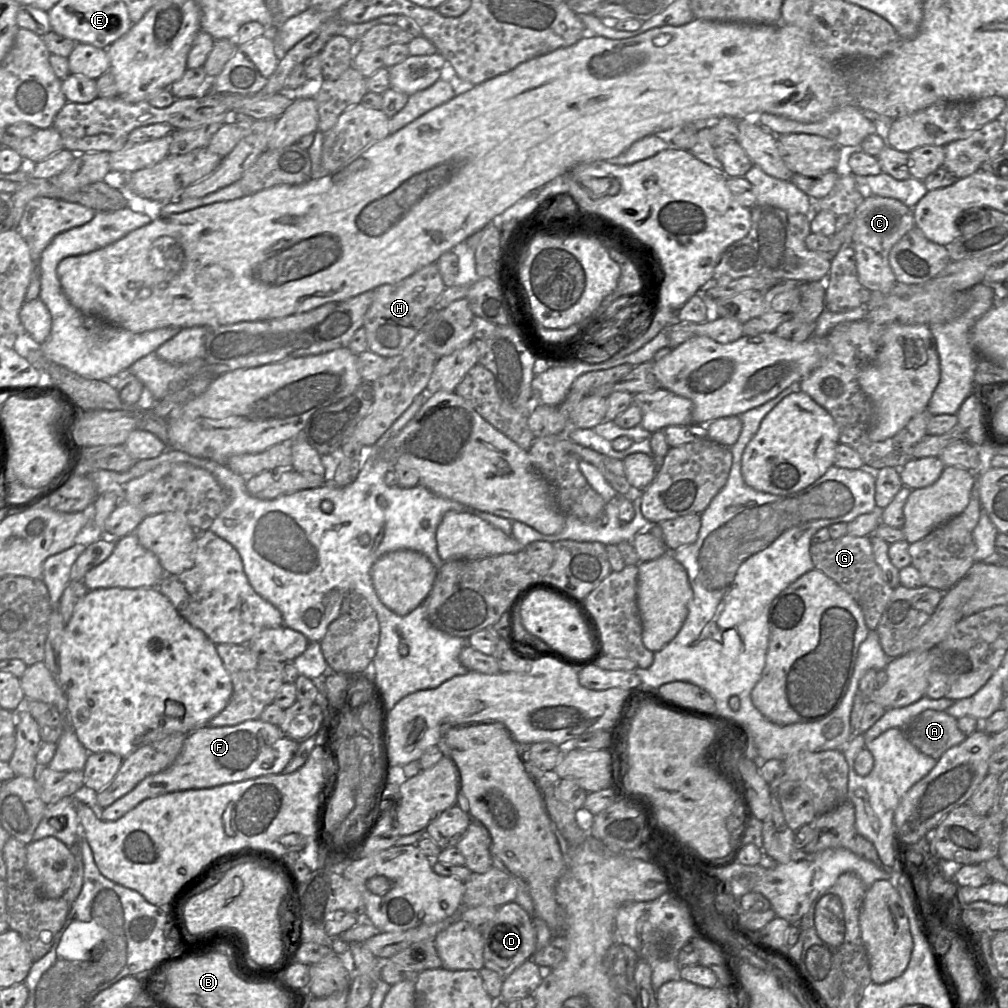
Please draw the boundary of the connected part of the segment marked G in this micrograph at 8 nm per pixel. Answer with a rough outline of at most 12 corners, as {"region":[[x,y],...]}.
{"region":[[870,537],[812,543],[815,569],[855,599],[875,631],[894,589]]}

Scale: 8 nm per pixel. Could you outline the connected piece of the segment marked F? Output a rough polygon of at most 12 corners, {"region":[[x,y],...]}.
{"region":[[262,720],[189,733],[171,766],[99,809],[282,773],[299,743]]}

